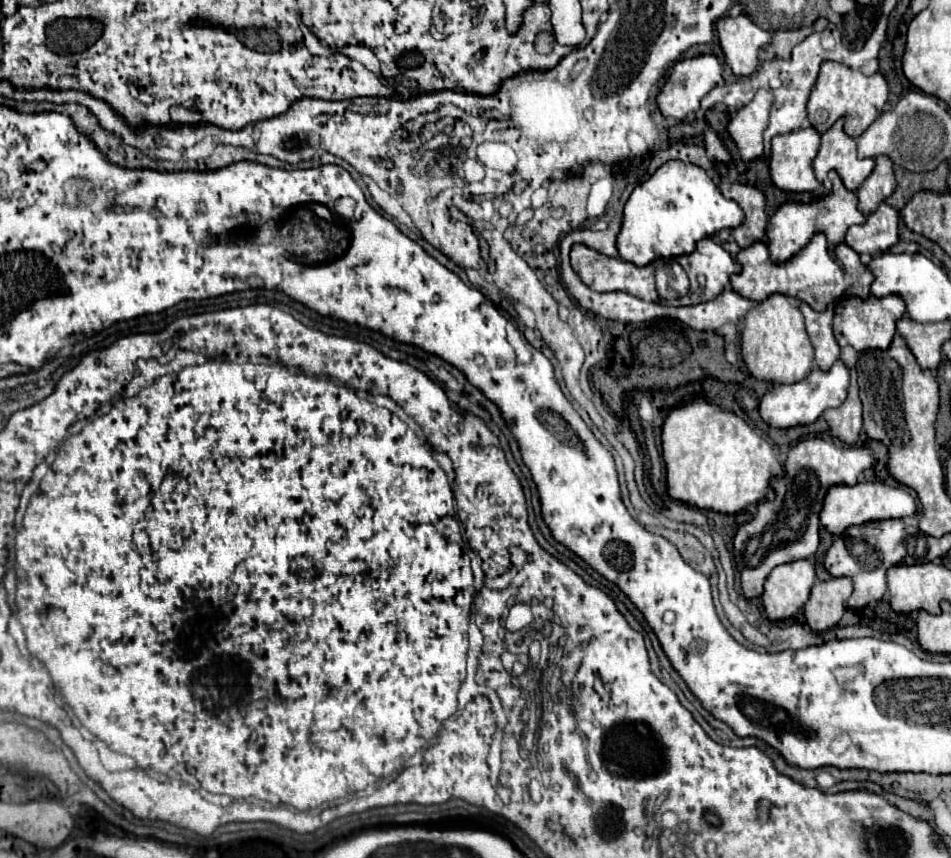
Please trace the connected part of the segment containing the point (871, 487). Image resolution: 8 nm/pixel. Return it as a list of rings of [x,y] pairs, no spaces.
[[[865,481],[865,483],[857,483],[853,487],[847,487],[847,485],[831,487],[827,491],[827,501],[821,509],[821,525],[833,535],[841,535],[851,525],[863,525],[863,523],[881,521],[881,519],[903,519],[903,517],[911,517],[915,513],[917,513],[917,501],[911,493],[907,493],[899,487]]]

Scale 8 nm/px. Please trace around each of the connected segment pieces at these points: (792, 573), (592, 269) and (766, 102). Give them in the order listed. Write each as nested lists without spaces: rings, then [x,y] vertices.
[[[793,561],[779,565],[767,577],[763,607],[769,621],[785,621],[795,617],[809,599],[815,583],[815,569],[811,561]]]
[[[573,245],[573,249],[571,249],[571,265],[573,265],[575,273],[581,277],[581,281],[587,287],[591,287],[593,291],[599,291],[599,293],[625,291],[625,293],[631,293],[631,295],[643,299],[643,301],[655,301],[655,303],[661,301],[659,293],[655,289],[655,267],[653,265],[637,267],[633,263],[595,253],[593,249],[587,249],[585,245]]]
[[[759,89],[755,97],[739,109],[727,127],[745,163],[761,157],[763,153],[763,129],[767,127],[767,117],[773,101],[775,97],[771,89]]]

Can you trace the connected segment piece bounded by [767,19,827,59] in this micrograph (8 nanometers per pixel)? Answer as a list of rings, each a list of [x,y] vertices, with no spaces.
[[[819,19],[811,27],[803,27],[803,29],[795,29],[795,31],[777,31],[777,33],[773,33],[773,41],[769,43],[767,51],[771,51],[779,59],[789,59],[791,57],[791,49],[797,43],[801,43],[807,35],[811,35],[815,31],[823,31],[825,27],[827,27],[827,21]]]

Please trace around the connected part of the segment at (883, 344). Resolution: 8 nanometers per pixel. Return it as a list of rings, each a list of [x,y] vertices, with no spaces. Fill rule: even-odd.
[[[887,295],[883,299],[869,297],[865,301],[859,297],[847,297],[835,305],[833,333],[841,347],[851,345],[855,351],[887,349],[895,335],[895,325],[903,315],[905,315],[905,303],[899,295]]]

